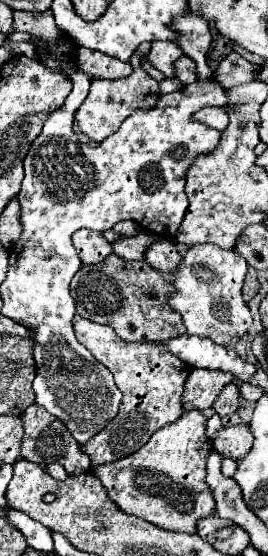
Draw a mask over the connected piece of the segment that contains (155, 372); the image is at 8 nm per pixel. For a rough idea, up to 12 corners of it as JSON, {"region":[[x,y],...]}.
{"region":[[74,317],[122,391],[116,419],[80,447],[94,465],[132,455],[182,415],[190,365]]}

